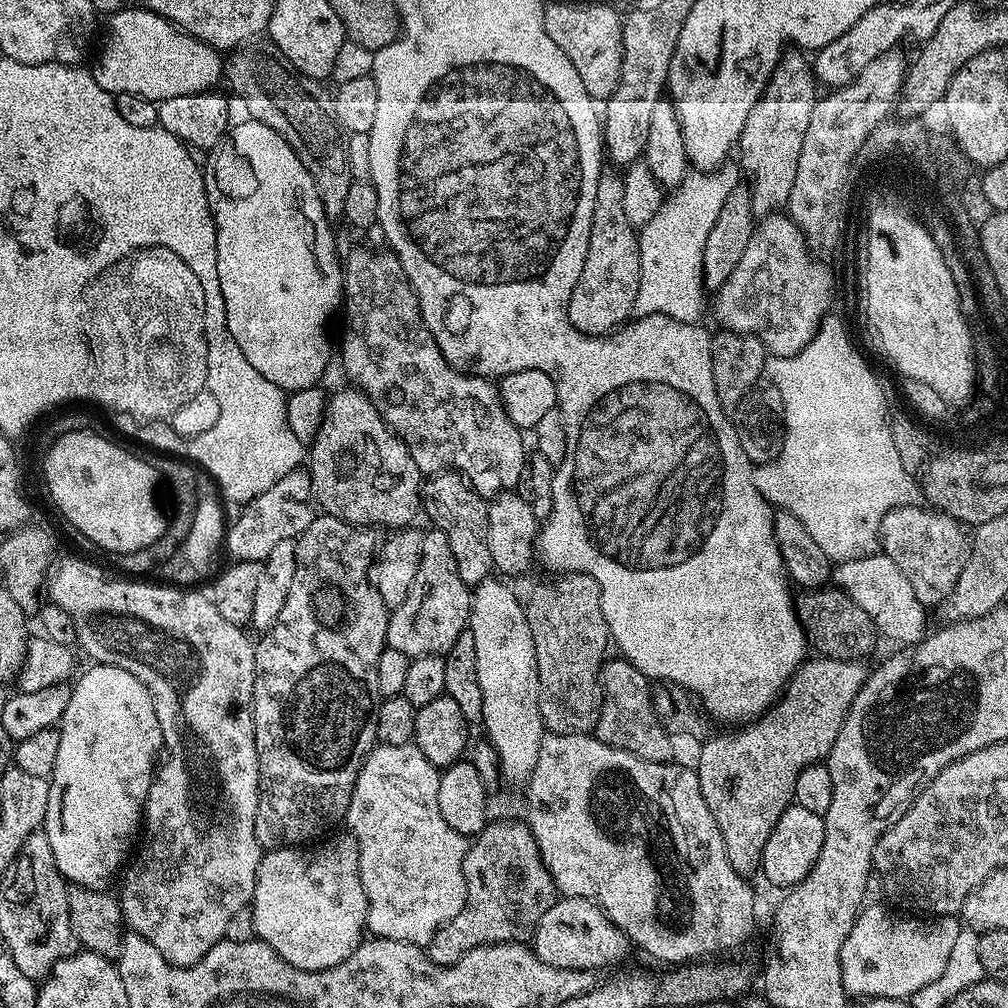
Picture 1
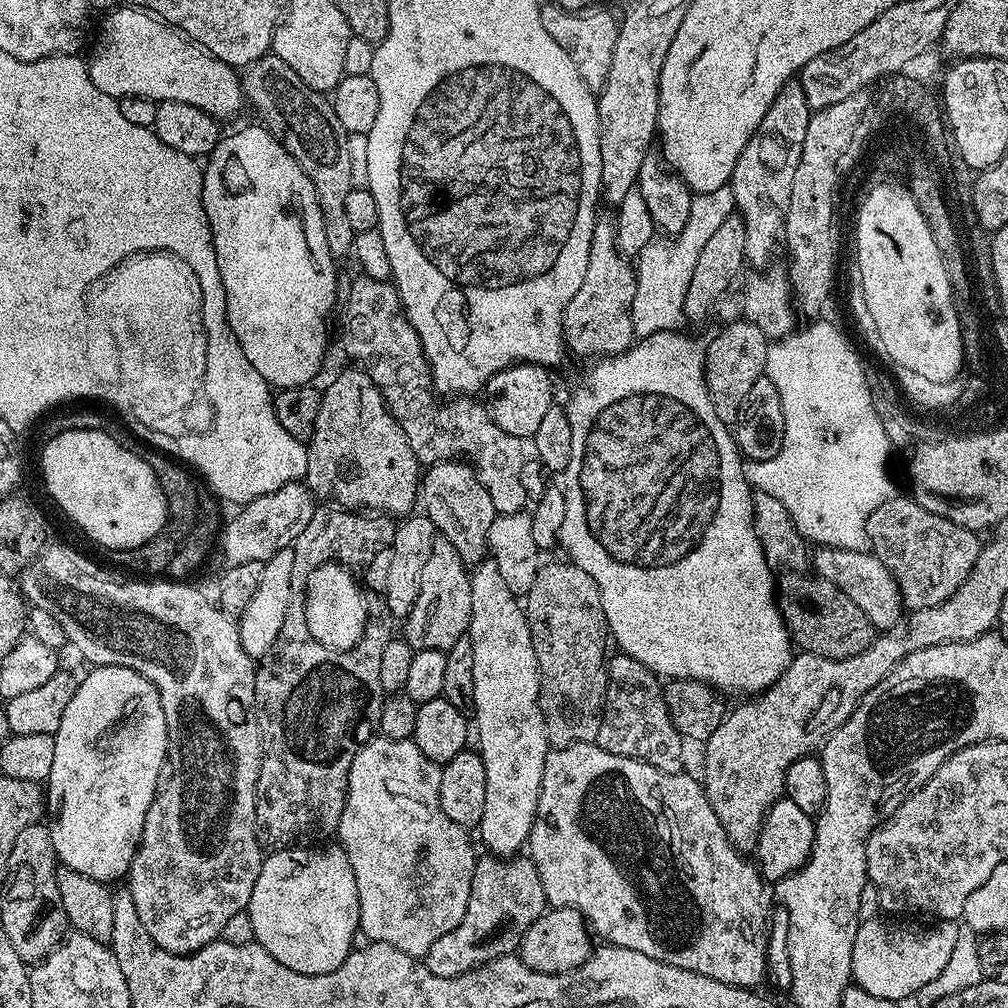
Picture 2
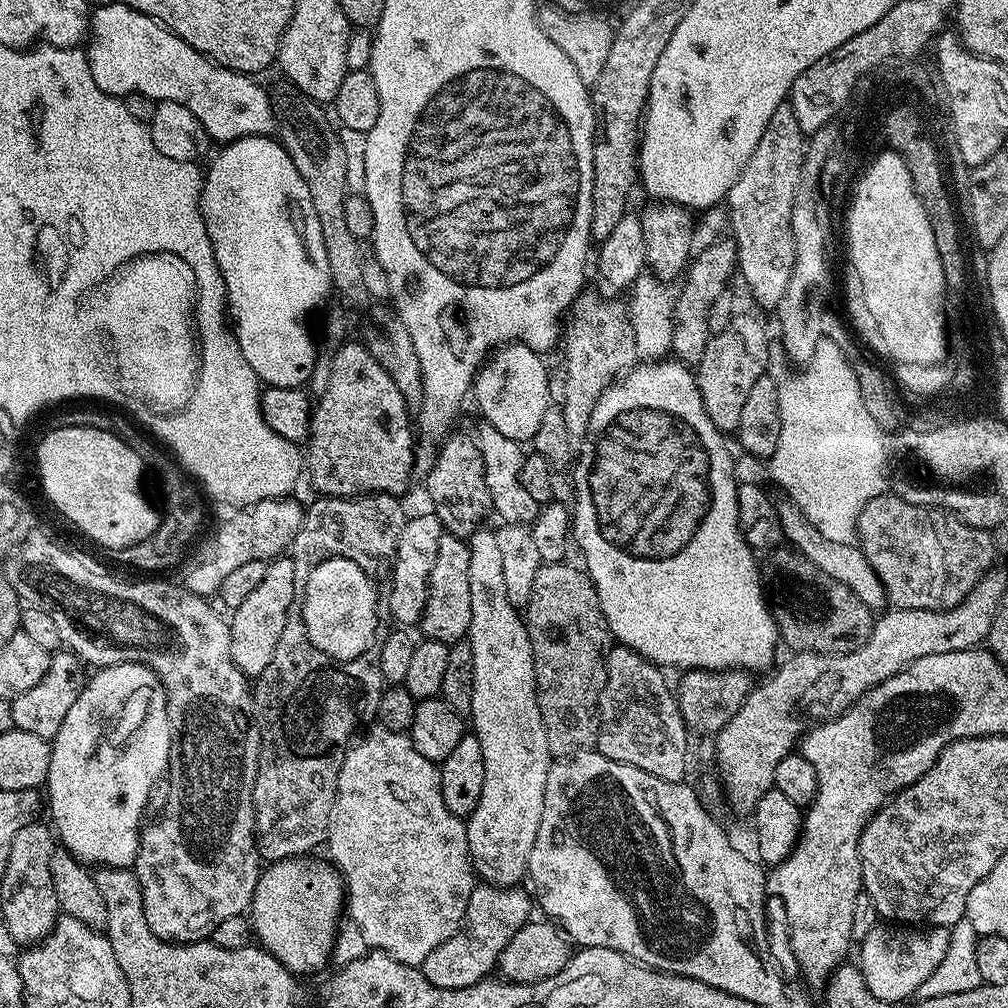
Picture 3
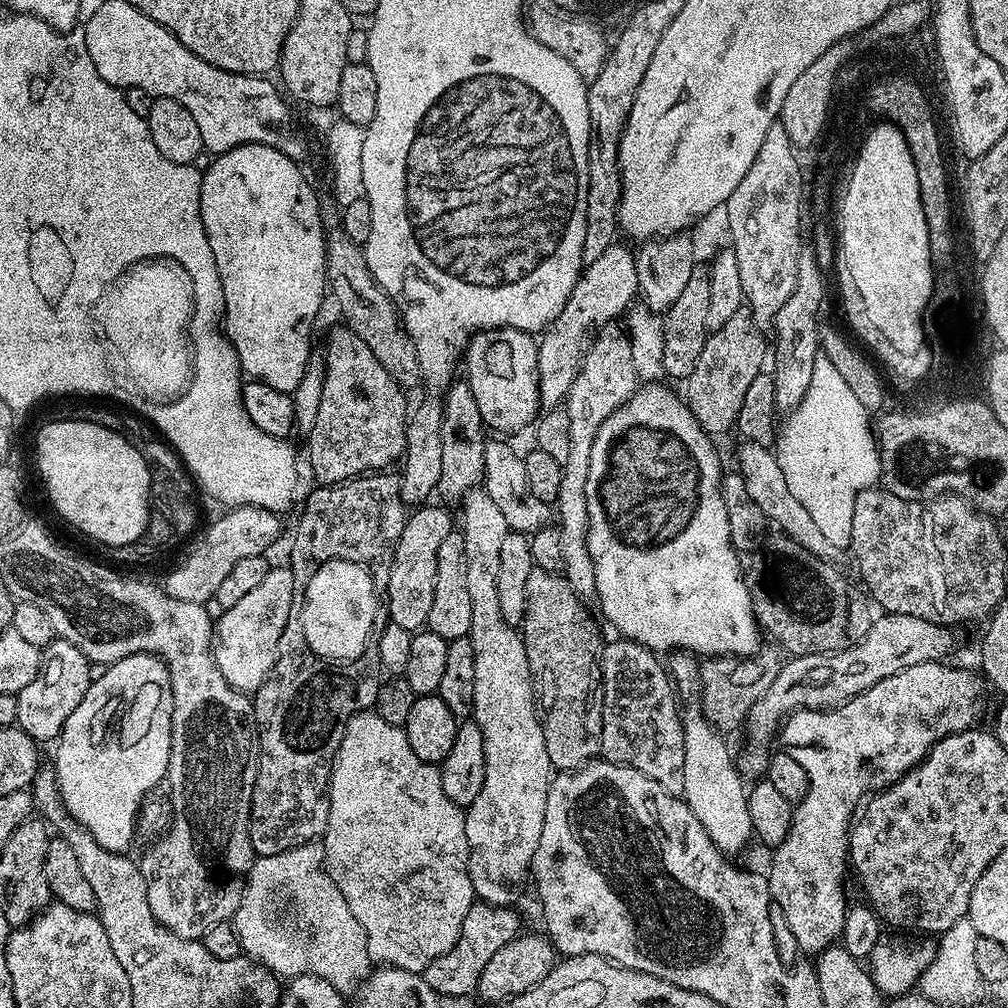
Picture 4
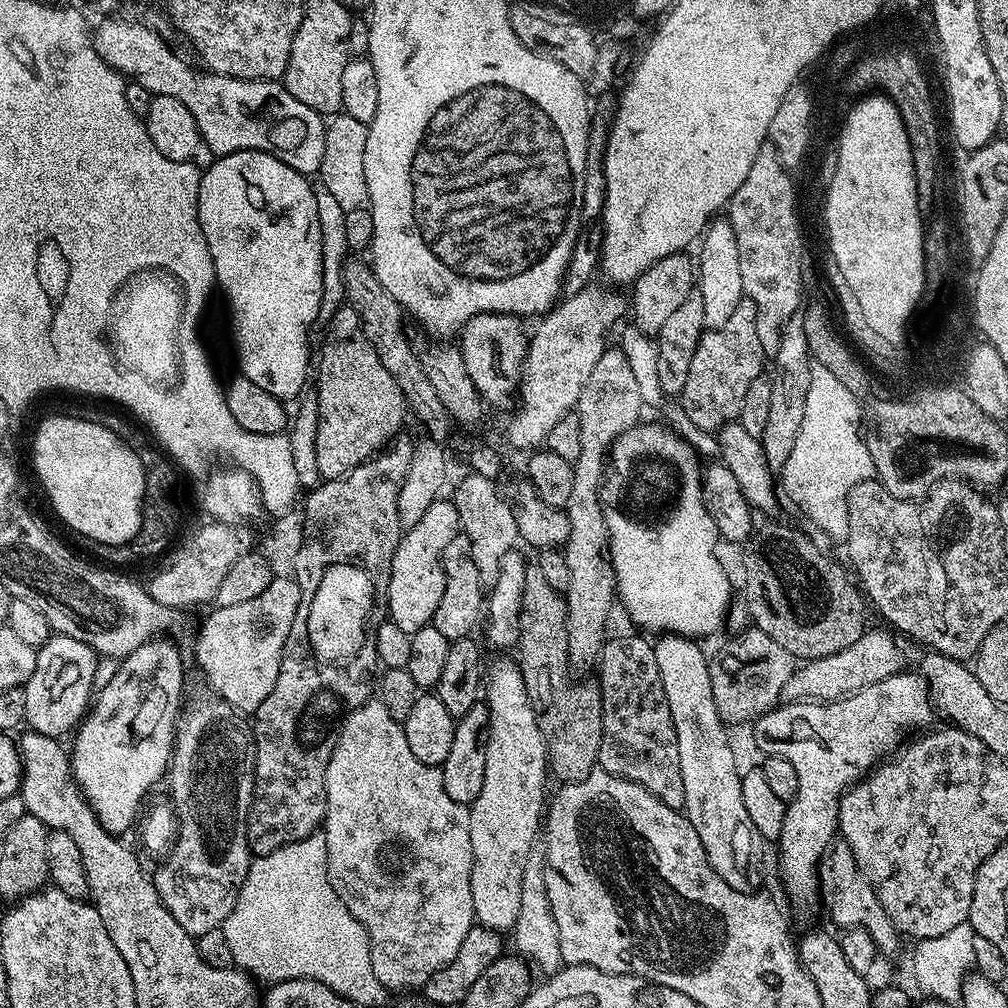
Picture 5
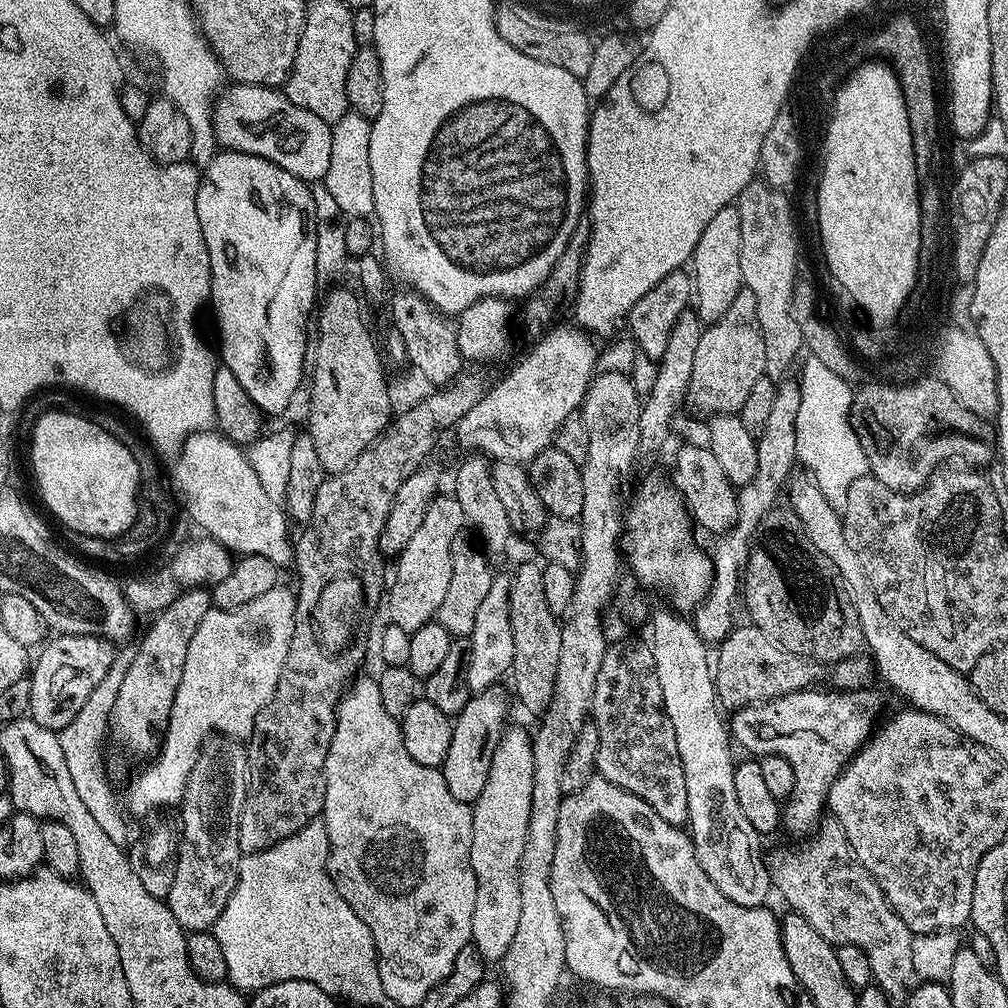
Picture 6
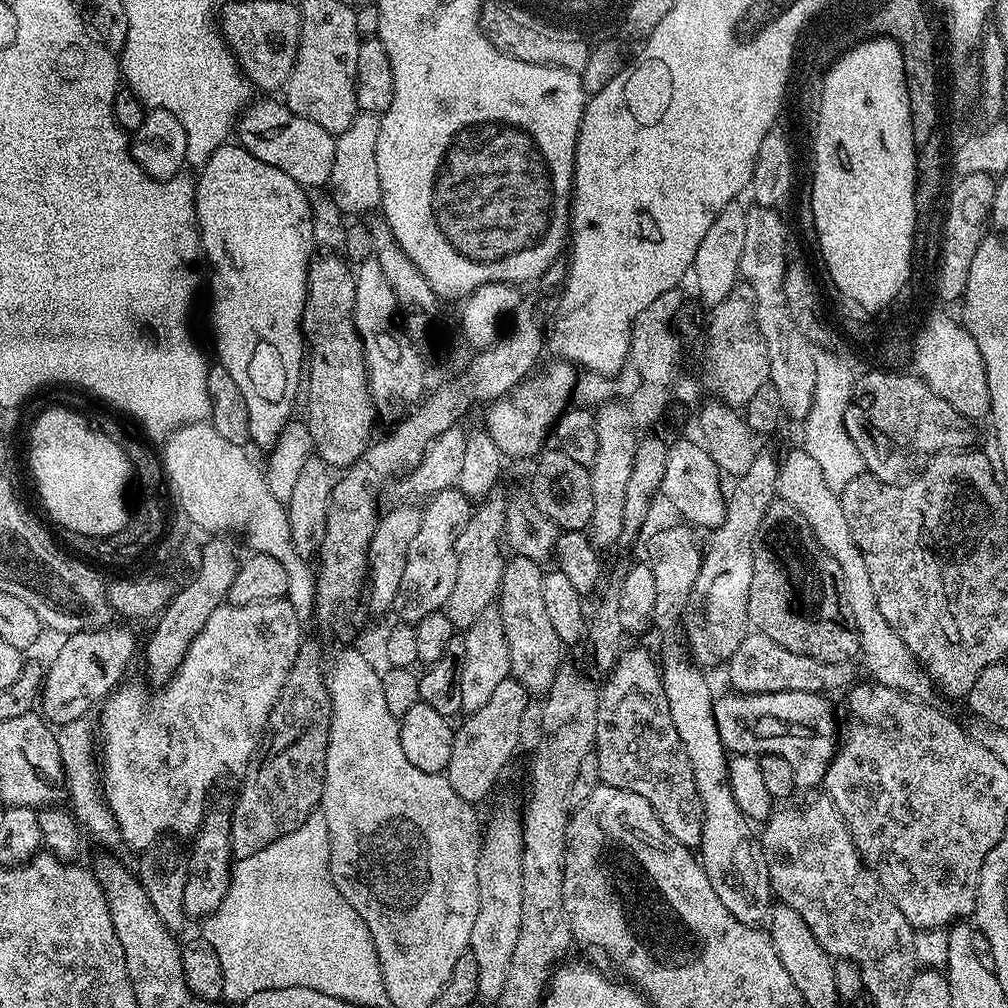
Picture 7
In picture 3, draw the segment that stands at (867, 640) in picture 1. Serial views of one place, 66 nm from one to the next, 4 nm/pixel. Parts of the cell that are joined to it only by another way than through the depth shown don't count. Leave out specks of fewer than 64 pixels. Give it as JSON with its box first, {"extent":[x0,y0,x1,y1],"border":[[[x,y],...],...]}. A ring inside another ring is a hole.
{"extent":[762,546,874,656],"border":[[[791,546],[773,548],[762,564],[762,580],[770,593],[772,617],[776,619],[779,639],[793,653],[821,652],[827,656],[858,650],[870,638],[874,623],[873,609],[868,608],[842,582],[818,570],[810,558]]]}

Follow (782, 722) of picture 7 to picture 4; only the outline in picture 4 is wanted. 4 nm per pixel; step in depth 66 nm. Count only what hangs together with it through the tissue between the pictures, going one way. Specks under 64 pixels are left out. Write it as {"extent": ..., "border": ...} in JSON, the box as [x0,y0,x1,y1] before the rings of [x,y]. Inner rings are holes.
{"extent":[766,660,986,954],"border":[[[931,660],[930,662],[922,662],[918,666],[910,666],[890,678],[882,678],[882,682],[870,686],[870,690],[850,698],[845,704],[839,704],[836,708],[823,710],[819,708],[802,708],[799,712],[792,713],[781,723],[778,733],[779,747],[786,754],[790,754],[790,758],[797,760],[802,765],[802,770],[806,770],[806,778],[810,778],[810,787],[806,790],[806,798],[802,798],[802,802],[793,807],[792,825],[784,841],[775,845],[773,852],[776,853],[772,856],[772,865],[766,869],[766,875],[768,878],[768,889],[772,895],[772,903],[778,909],[779,915],[780,912],[784,915],[784,924],[788,927],[788,932],[792,935],[793,942],[802,951],[819,954],[824,949],[833,947],[841,939],[844,920],[847,918],[847,912],[850,907],[850,900],[844,897],[844,875],[849,875],[850,872],[850,861],[848,859],[850,825],[853,823],[858,809],[865,803],[866,797],[869,794],[883,792],[888,785],[898,782],[915,764],[919,764],[920,761],[924,760],[928,756],[928,751],[942,738],[975,729],[979,725],[976,723],[984,716],[984,688],[986,689],[986,681],[979,671],[973,670],[971,672],[968,668],[951,668],[948,662]]]}

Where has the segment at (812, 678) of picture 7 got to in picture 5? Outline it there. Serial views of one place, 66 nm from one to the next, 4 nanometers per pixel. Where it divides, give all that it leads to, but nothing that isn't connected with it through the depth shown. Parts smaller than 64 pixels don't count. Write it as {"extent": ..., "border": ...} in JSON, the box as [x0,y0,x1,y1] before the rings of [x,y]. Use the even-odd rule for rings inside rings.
{"extent":[708,626,794,726],"border":[[[755,626],[749,629],[749,632],[741,634],[737,644],[730,645],[708,666],[710,690],[714,690],[714,706],[720,719],[728,726],[747,725],[768,709],[777,707],[786,682],[790,682],[794,671],[794,658],[786,650],[782,650],[782,646],[778,646],[778,642],[770,638],[770,634]]]}

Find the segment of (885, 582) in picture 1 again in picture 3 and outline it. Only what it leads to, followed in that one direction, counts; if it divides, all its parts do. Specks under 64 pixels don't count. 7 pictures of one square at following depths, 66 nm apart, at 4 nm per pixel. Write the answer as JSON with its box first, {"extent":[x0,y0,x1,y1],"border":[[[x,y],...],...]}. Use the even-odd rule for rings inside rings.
{"extent":[776,503,886,609],"border":[[[783,503],[776,504],[776,513],[780,515],[780,525],[787,543],[806,558],[810,558],[810,562],[814,562],[814,566],[818,566],[818,570],[823,570],[825,574],[830,574],[830,578],[842,582],[842,586],[846,586],[846,590],[854,590],[854,594],[858,594],[858,598],[862,598],[862,602],[868,608],[883,609],[886,604],[884,587],[878,574],[874,574],[874,566],[870,566],[870,562],[866,562],[859,546],[833,542],[831,538],[822,538],[818,526],[811,524],[806,518],[806,514],[802,514],[802,510],[798,510],[796,504]]]}

